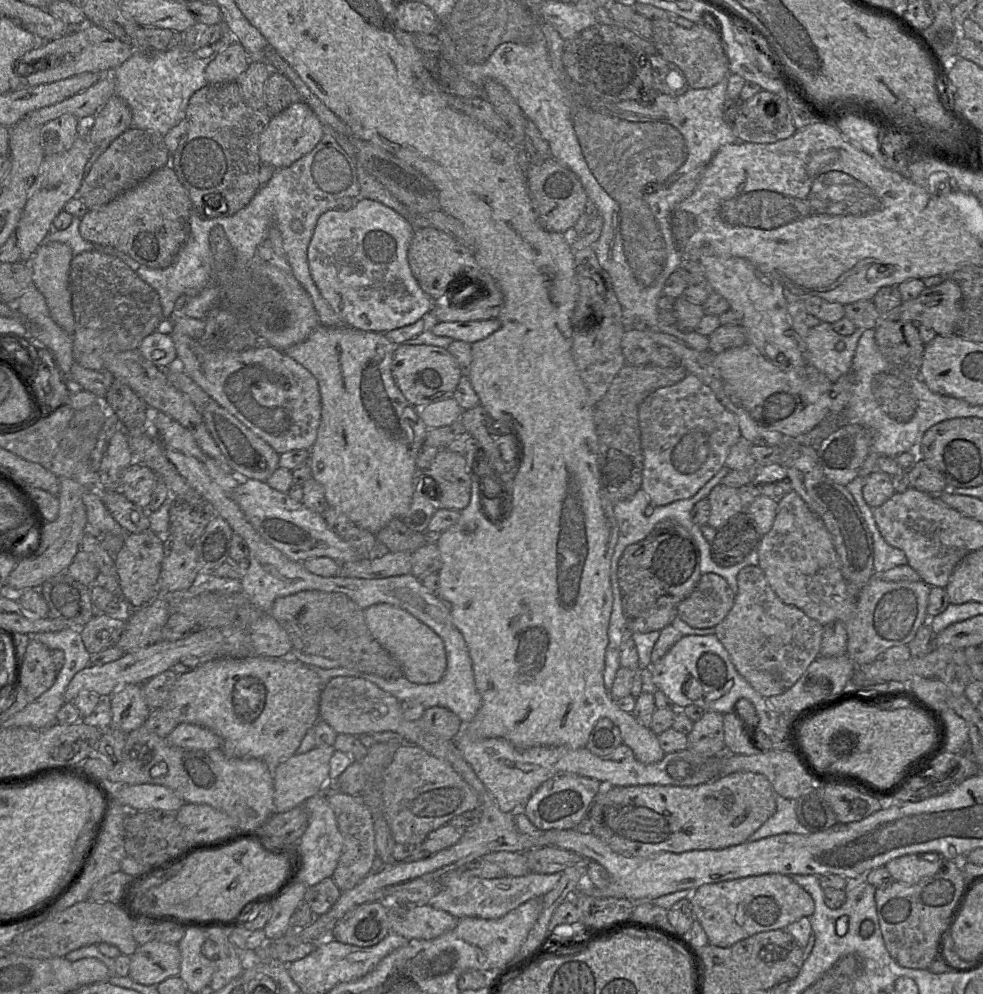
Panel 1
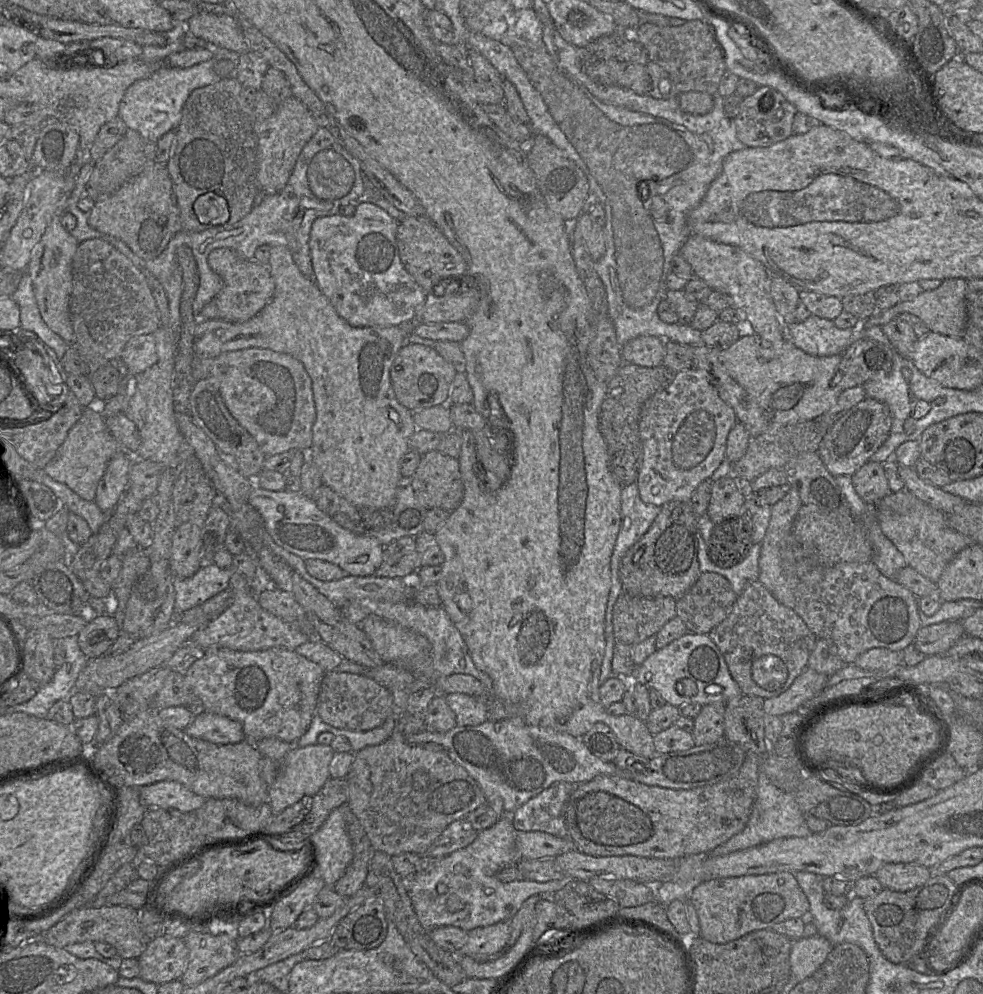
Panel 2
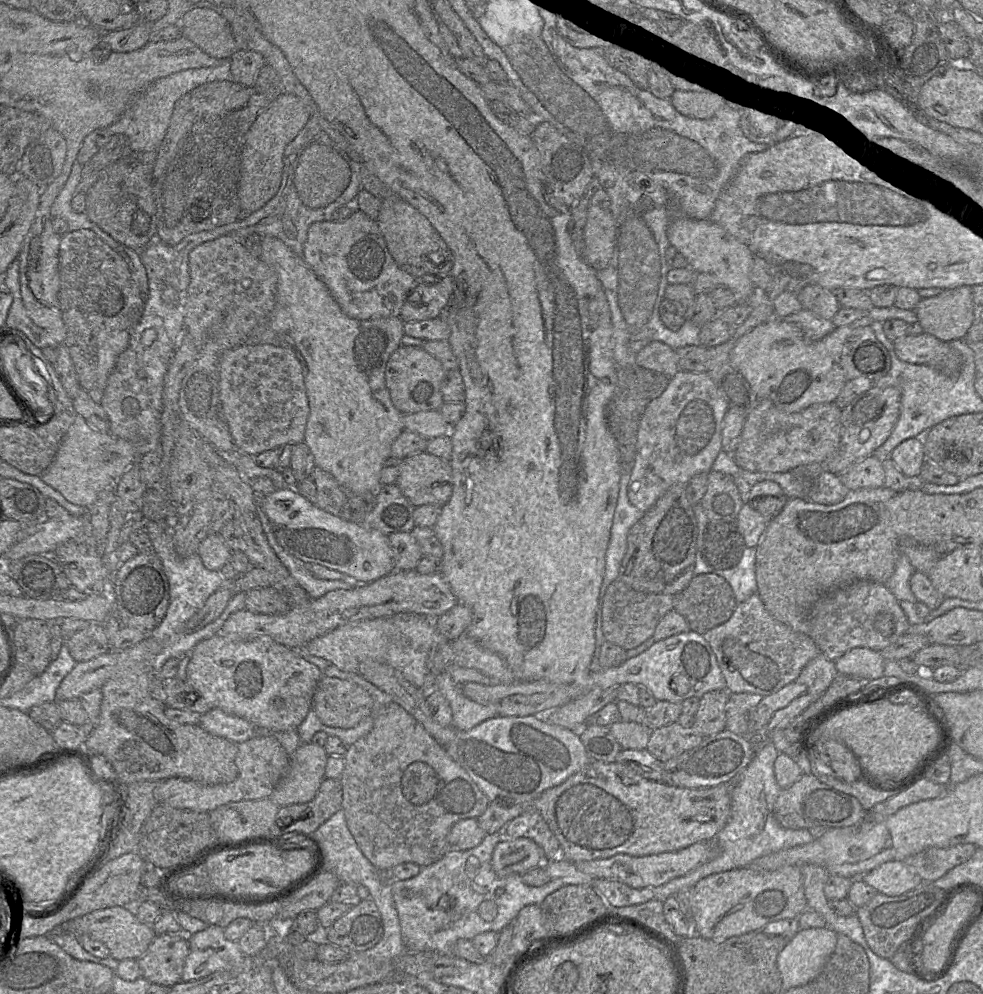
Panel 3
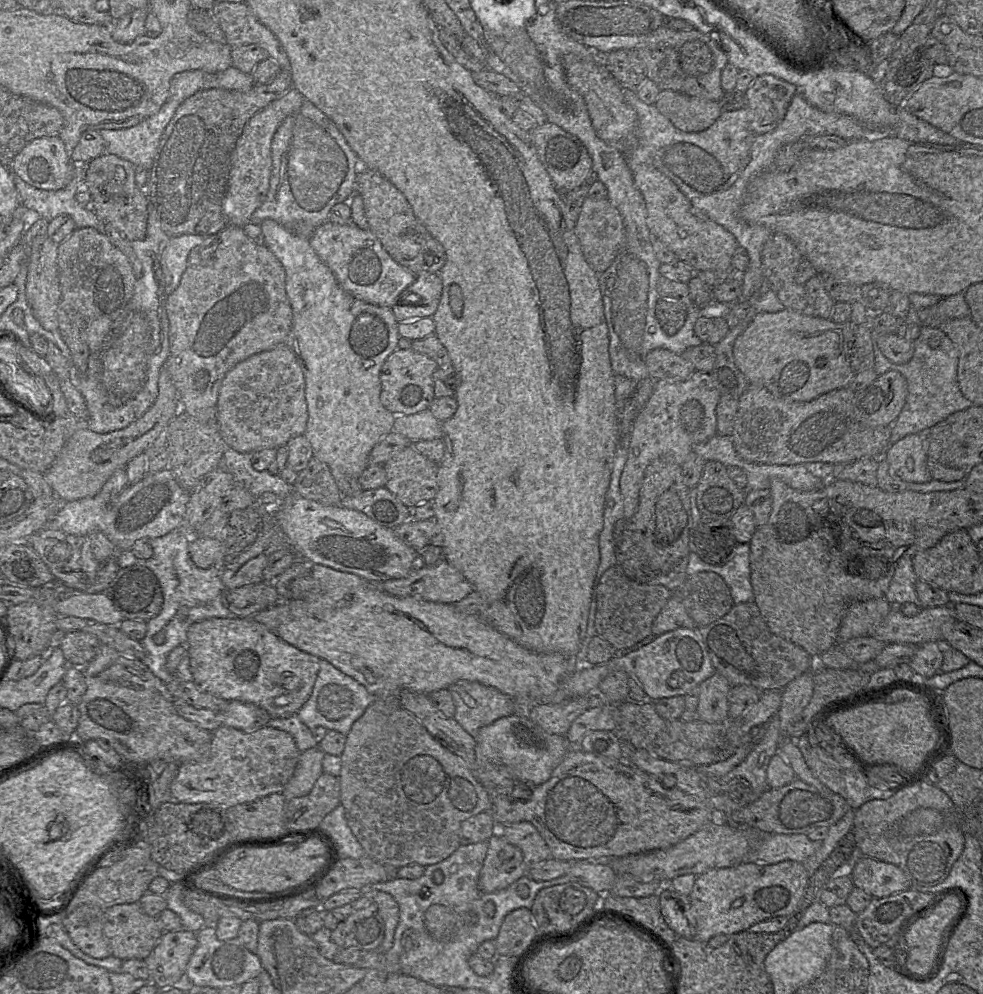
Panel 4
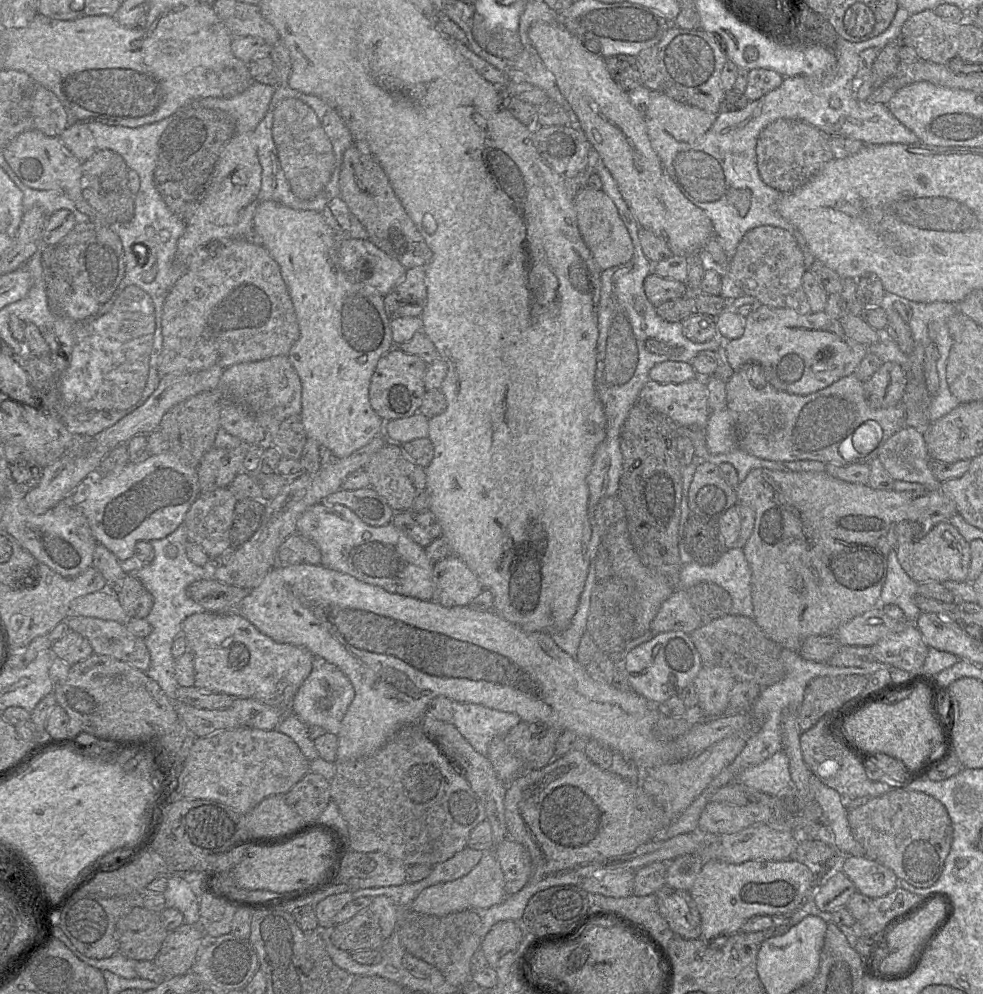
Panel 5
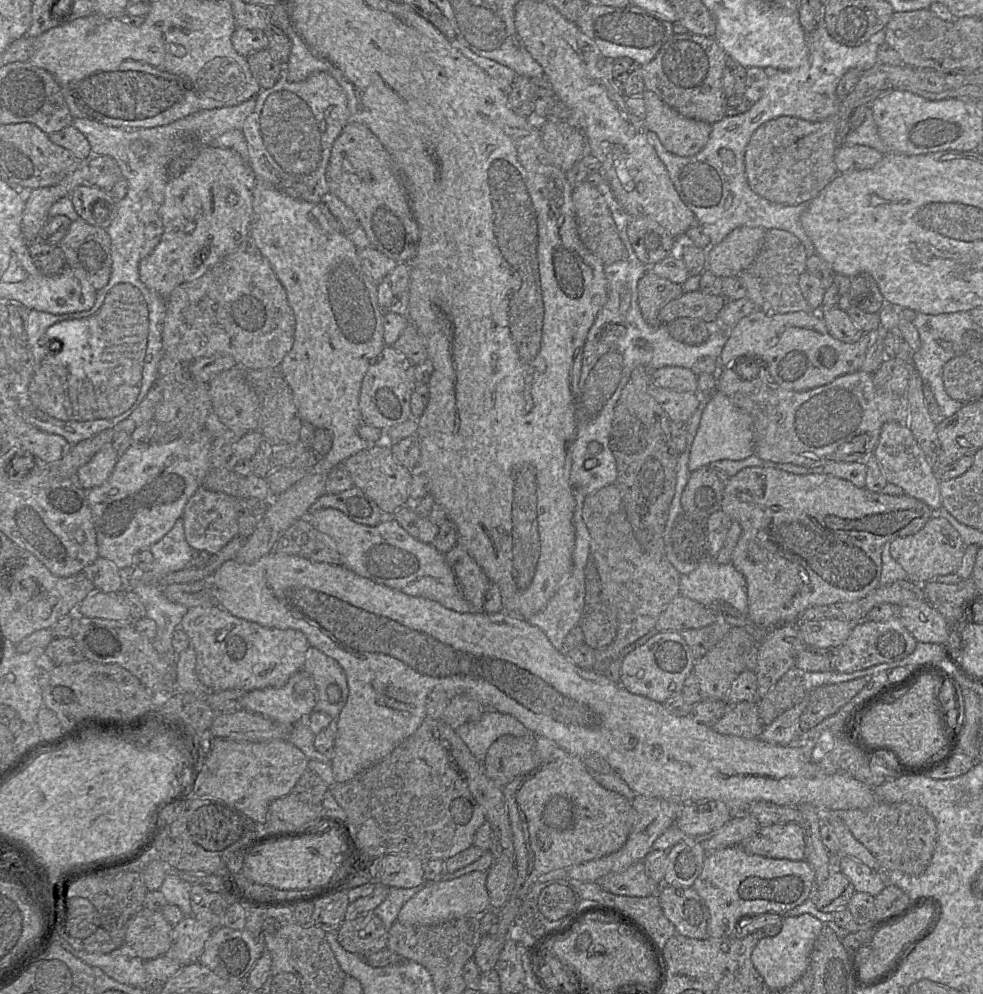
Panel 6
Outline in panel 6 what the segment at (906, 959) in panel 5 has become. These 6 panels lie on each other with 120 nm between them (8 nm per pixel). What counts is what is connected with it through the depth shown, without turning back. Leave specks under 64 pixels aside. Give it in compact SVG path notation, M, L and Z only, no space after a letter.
M926 905L878 932L871 952L867 953L867 959L860 966L861 976L870 978L893 969L909 944L933 923L937 914L937 905Z

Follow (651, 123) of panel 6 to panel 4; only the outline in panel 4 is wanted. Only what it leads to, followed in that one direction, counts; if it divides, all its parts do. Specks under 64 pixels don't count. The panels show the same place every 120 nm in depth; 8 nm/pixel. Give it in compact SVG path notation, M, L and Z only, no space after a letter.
M661 90L655 107L683 132L700 132L710 127L722 110L718 101Z

